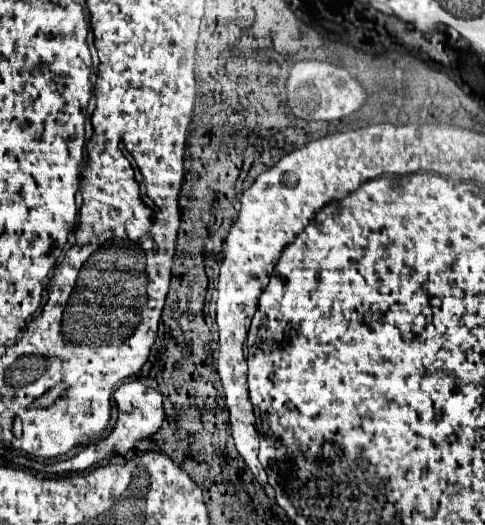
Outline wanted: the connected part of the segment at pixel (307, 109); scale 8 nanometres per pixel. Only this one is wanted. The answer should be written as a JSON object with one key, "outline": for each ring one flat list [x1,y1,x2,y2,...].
{"outline":[[297,61,287,75,287,105,295,117,303,121,335,121,357,111,365,101,367,93,343,67,327,61]]}

